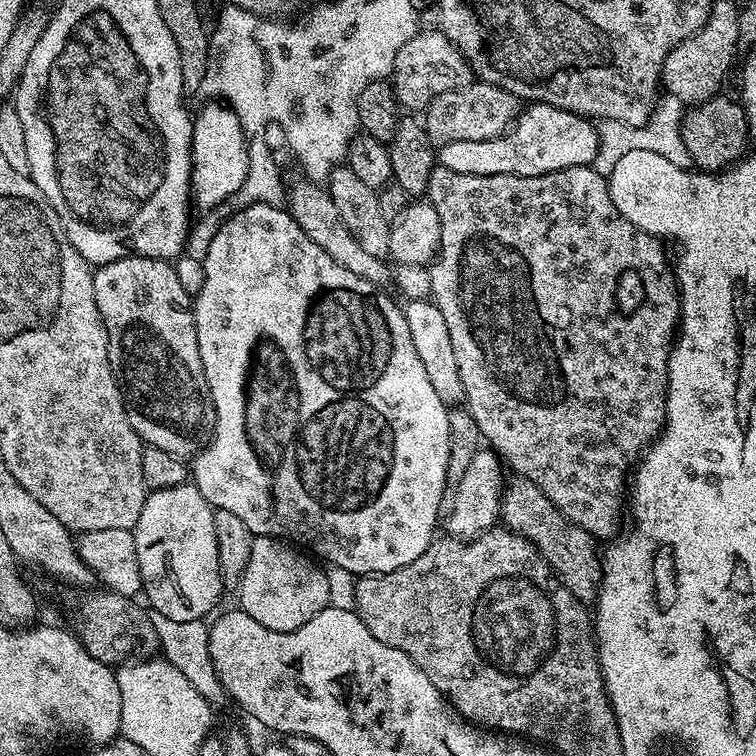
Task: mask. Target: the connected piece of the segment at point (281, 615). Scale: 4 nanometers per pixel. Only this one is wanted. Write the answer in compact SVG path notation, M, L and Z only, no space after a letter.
M274 536L255 537L250 546L250 562L246 562L246 574L242 574L238 589L239 611L250 614L254 622L262 622L262 626L279 632L293 632L298 626L310 622L314 614L329 607L330 594L325 569L319 563L311 562L316 563L291 543Z

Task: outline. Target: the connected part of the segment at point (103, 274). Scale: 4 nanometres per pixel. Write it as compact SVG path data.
M123 256L120 260L99 265L93 271L92 281L94 302L98 302L98 314L102 314L108 335L110 366L124 399L130 426L134 426L147 447L166 450L166 454L181 458L195 457L212 439L216 415L206 382L206 370L202 370L202 354L198 354L193 297L182 290L176 269L169 261L149 256Z

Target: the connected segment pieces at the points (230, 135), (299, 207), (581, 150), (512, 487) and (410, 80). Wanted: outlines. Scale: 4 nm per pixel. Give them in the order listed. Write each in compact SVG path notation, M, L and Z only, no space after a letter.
M208 102L192 121L191 199L204 210L216 210L223 200L231 201L248 177L249 137L240 119L223 102Z
M301 180L288 190L288 211L298 222L308 237L316 242L322 250L326 250L334 262L345 266L346 270L353 271L359 277L366 278L376 287L387 287L393 281L393 271L384 264L381 257L367 253L358 240L349 232L349 228L342 222L342 216L333 202L327 189L309 180Z
M533 103L531 108L532 112L521 111L515 124L502 136L477 144L443 145L438 156L439 167L453 168L458 170L458 174L537 176L554 168L582 166L596 157L597 125L591 119L549 104Z
M512 478L505 483L504 494L500 497L499 519L503 527L526 538L539 550L541 558L552 568L552 573L581 604L588 606L595 601L600 591L602 571L602 556L598 548L596 552L597 541L589 532L582 530L582 526L567 520L562 510L558 510L558 506L554 506L554 502L550 502L550 498L534 486L534 482Z
M440 30L417 31L416 36L410 38L410 42L406 42L406 46L396 52L390 77L390 83L396 89L396 101L401 109L412 114L427 108L431 100L438 98L438 94L446 94L446 90L464 88L473 83L473 80L474 75L467 58Z

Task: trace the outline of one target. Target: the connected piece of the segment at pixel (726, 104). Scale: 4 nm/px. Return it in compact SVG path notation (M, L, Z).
M725 94L711 96L706 102L693 104L685 111L680 122L682 143L690 154L693 165L701 172L723 172L745 155L749 147L748 122L744 109L735 99Z

